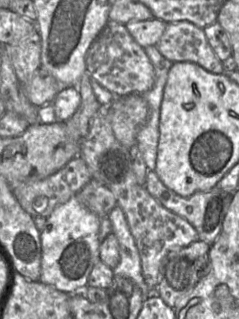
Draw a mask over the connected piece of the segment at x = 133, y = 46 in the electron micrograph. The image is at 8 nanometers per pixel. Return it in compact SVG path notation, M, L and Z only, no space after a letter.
M109 22L88 49L86 71L91 79L96 80L115 97L146 93L155 83L154 67L145 54L145 49L133 39L126 25L118 22Z

